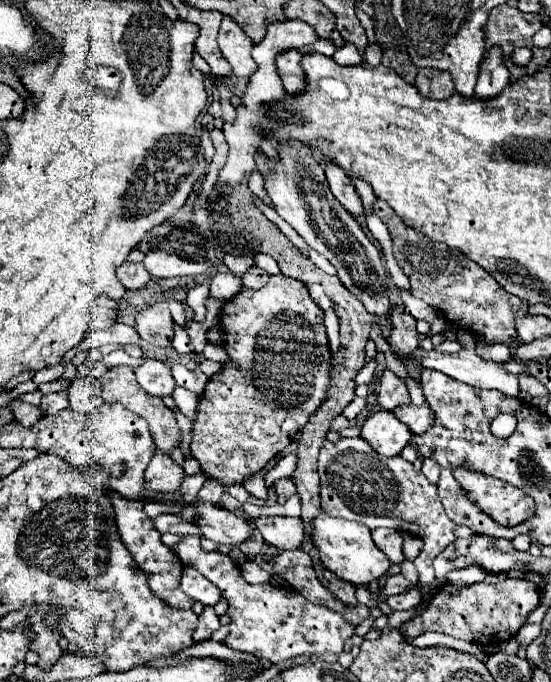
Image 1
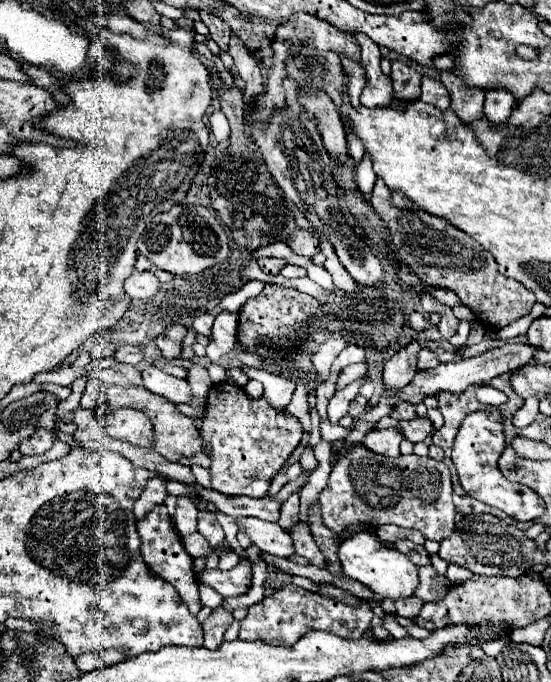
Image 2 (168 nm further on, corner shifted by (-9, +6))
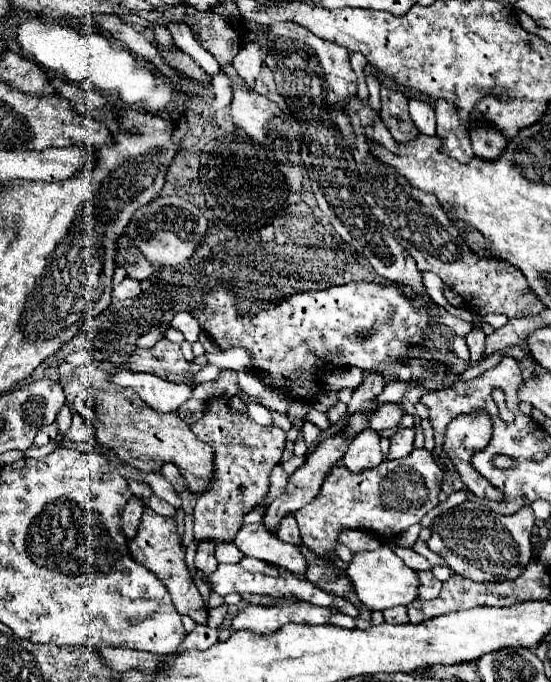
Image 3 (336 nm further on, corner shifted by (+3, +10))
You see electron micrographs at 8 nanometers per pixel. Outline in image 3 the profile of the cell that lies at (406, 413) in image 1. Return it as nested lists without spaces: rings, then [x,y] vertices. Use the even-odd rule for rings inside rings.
[[[400,428],[392,438],[390,438],[392,446],[390,452],[386,456],[386,460],[394,460],[394,458],[402,458],[408,456],[412,452],[412,442],[414,442],[414,428]]]

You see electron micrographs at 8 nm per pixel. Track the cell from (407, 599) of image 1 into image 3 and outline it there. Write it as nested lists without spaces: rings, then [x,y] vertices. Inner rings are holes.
[[[388,608],[388,610],[384,610],[384,620],[388,624],[404,624],[404,622],[408,622],[406,608]]]

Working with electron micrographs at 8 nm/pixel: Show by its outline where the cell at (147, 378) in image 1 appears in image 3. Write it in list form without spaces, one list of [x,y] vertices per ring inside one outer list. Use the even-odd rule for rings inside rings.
[[[122,368],[110,377],[118,386],[132,386],[138,396],[158,412],[176,412],[188,398],[192,398],[192,386],[188,384],[170,384],[158,376],[146,372],[132,372]]]

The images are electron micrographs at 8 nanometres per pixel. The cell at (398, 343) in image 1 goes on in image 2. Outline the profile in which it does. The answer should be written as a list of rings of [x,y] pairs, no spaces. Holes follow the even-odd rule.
[[[414,340],[404,350],[396,352],[386,364],[382,372],[382,382],[386,388],[400,390],[412,382],[412,376],[416,374],[416,354],[420,352],[420,344]]]

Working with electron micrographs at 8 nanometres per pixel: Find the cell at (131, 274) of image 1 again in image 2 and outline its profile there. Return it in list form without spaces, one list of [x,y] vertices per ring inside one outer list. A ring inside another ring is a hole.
[[[134,270],[124,282],[124,290],[134,300],[152,298],[160,290],[160,280],[154,276],[154,272],[136,272]]]

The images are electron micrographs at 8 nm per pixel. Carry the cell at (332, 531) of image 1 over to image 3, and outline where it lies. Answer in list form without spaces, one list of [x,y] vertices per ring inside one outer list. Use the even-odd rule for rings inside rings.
[[[388,546],[356,552],[354,560],[348,564],[346,570],[348,570],[348,578],[352,580],[358,600],[372,610],[408,606],[412,600],[416,600],[416,592],[418,592],[418,584],[420,584],[416,572],[412,568],[408,568]]]

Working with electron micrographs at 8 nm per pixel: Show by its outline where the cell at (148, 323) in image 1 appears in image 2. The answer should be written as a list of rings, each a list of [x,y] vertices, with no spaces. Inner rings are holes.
[[[172,324],[166,328],[166,332],[162,336],[158,336],[158,348],[162,352],[164,358],[168,360],[174,360],[174,358],[180,358],[180,352],[182,352],[182,340],[186,336],[186,328],[180,326],[180,324]]]

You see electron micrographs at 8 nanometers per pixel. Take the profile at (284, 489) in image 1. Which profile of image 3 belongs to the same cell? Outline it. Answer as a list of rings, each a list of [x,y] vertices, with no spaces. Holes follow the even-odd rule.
[[[284,516],[284,522],[280,522],[276,526],[276,536],[280,540],[286,540],[290,544],[300,544],[300,534],[298,534],[298,524],[294,520],[294,516]]]

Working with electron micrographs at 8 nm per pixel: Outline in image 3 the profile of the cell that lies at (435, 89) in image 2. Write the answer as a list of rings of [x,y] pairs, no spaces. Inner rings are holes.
[[[410,98],[410,116],[422,134],[428,136],[436,134],[436,114],[430,102],[424,102],[420,98]]]

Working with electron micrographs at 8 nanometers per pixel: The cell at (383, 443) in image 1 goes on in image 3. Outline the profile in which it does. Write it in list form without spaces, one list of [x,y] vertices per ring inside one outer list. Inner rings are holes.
[[[366,428],[352,442],[348,452],[342,458],[342,464],[352,472],[362,472],[366,468],[374,468],[384,460],[380,452],[380,434]]]

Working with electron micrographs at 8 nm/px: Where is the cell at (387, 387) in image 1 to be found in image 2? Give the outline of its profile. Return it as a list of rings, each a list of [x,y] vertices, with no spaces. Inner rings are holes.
[[[400,404],[400,408],[396,408],[396,412],[392,412],[390,416],[394,420],[412,420],[412,418],[416,418],[416,410],[410,404]]]

